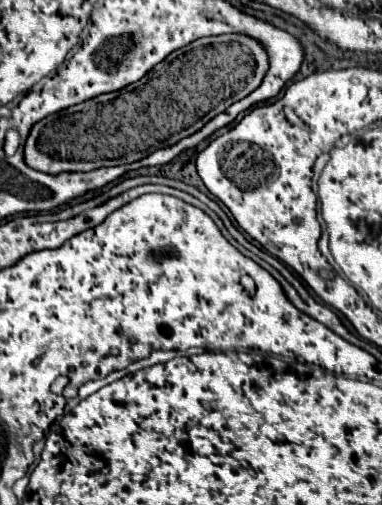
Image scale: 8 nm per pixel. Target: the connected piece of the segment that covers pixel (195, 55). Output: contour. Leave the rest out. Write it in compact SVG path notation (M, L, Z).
M221 34L205 36L189 46L183 46L159 62L151 72L147 72L139 82L129 84L127 88L111 94L101 94L87 102L65 108L57 114L51 114L39 120L25 142L23 154L25 164L33 170L45 174L61 172L91 172L103 166L121 166L133 164L159 148L173 146L181 138L195 134L205 122L209 122L219 112L227 110L233 102L251 94L265 78L269 70L269 54L259 40L249 34Z

